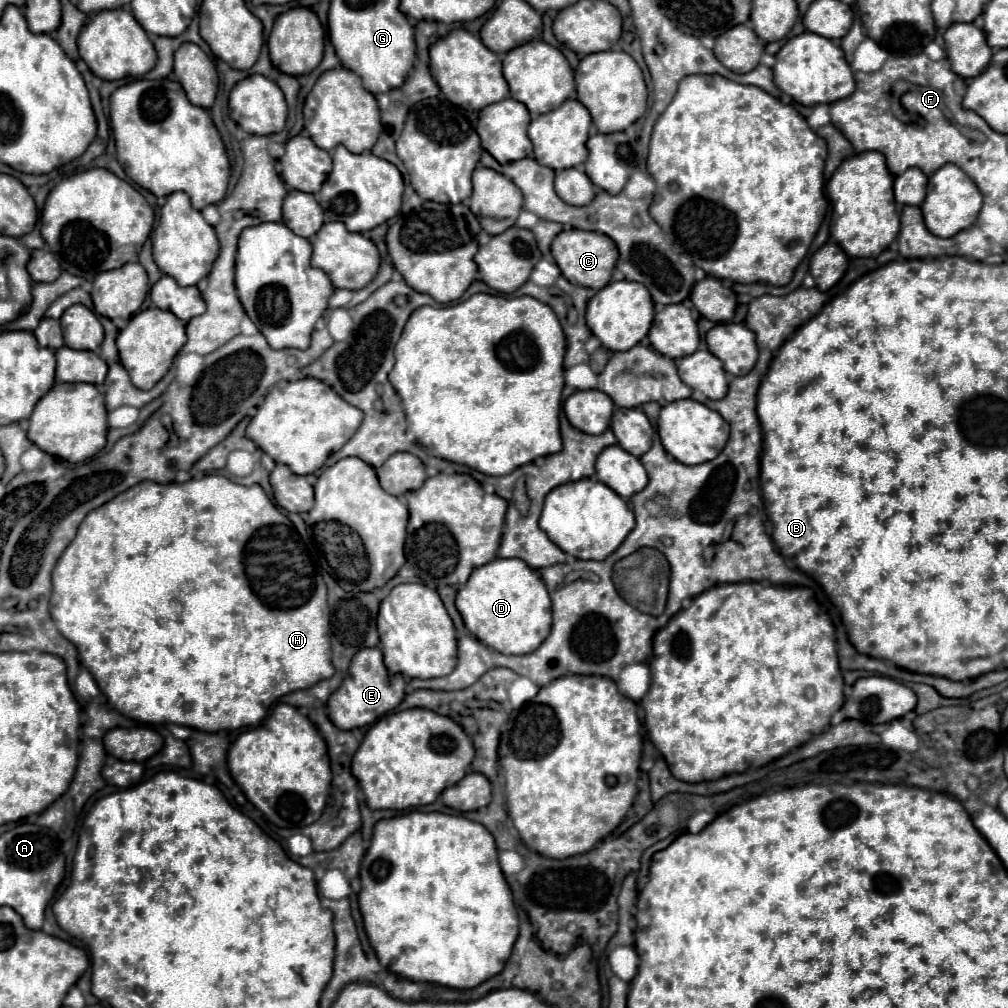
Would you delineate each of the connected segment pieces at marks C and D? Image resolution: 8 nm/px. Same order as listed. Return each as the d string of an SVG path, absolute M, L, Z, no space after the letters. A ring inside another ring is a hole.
M570 229L570 231L562 231L556 235L556 239L552 241L552 255L554 255L554 261L558 263L562 275L570 283L590 287L590 289L602 289L610 281L612 269L618 259L618 249L616 249L614 241L602 233Z
M498 557L490 563L474 569L474 573L470 575L470 581L466 581L466 585L462 585L458 589L456 607L464 619L466 629L476 639L480 639L484 645L492 647L494 651L506 653L506 655L532 653L548 637L550 627L552 627L552 609L550 609L552 603L550 603L546 585L536 575L536 571L532 571L522 559L500 559Z

